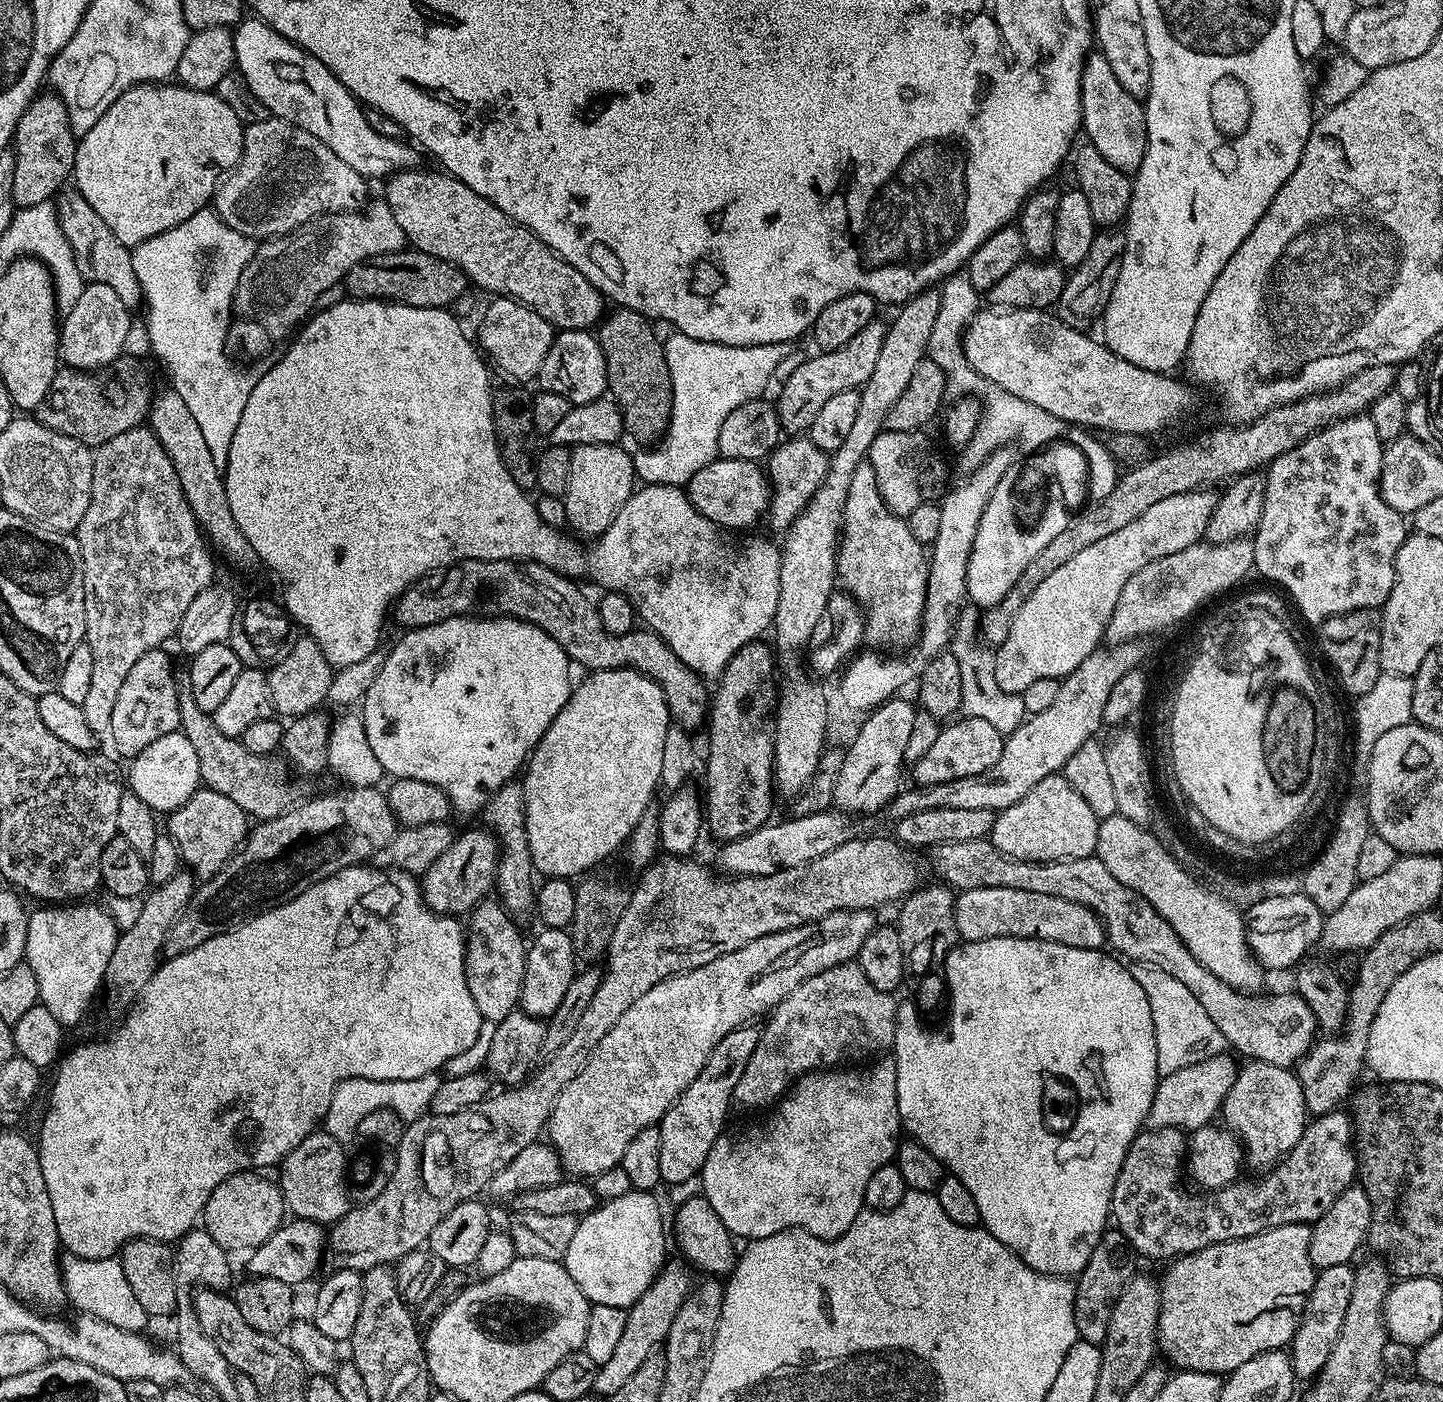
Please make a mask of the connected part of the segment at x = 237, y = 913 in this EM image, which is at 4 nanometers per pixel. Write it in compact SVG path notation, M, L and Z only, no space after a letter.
M344 786L341 789L341 792L328 792L325 796L316 796L297 808L289 807L281 816L259 821L249 831L244 843L219 868L212 879L203 881L195 889L185 912L169 930L163 955L169 957L186 954L186 950L194 950L196 946L202 946L202 942L231 928L237 928L250 918L298 898L298 894L302 894L302 890L306 890L314 882L322 882L322 878L330 878L338 874L338 870L355 868L375 858L378 850L382 850L382 846L386 846L386 842L390 842L390 838L394 838L398 831L387 795L379 787Z

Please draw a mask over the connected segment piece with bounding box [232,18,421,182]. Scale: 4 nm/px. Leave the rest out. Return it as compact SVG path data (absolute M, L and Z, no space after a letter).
M259 18L241 20L232 32L232 41L236 55L235 71L239 72L242 78L246 78L246 86L254 90L262 106L266 106L275 119L290 122L306 130L306 134L314 134L318 142L330 146L330 150L334 150L334 154L338 154L338 158L342 158L342 162L346 162L346 166L350 166L350 170L354 170L359 176L375 182L379 176L387 178L395 172L404 172L407 168L417 167L421 163L421 153L415 143L378 134L378 130L370 126L367 111L352 92L342 86L339 78L330 70L326 70L326 66L322 66L322 62L318 62L318 58L311 56L306 49L282 38L282 34L278 34L278 30L274 30L266 21Z

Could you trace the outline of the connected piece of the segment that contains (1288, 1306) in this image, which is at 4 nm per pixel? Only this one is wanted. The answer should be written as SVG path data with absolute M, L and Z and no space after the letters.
M1291 1224L1290 1226L1278 1226L1266 1230L1262 1234L1254 1234L1245 1240L1231 1240L1230 1242L1218 1242L1214 1246L1206 1246L1197 1252L1191 1252L1185 1256L1177 1256L1167 1265L1164 1272L1164 1280L1160 1284L1160 1317L1156 1327L1156 1338L1159 1351L1163 1359L1169 1365L1177 1364L1177 1369L1186 1372L1214 1372L1217 1374L1227 1374L1238 1370L1242 1362L1250 1362L1254 1354L1269 1352L1275 1348L1287 1349L1292 1343L1296 1328L1304 1318L1308 1307L1308 1296L1316 1286L1317 1268L1310 1262L1310 1236L1311 1227L1306 1224Z

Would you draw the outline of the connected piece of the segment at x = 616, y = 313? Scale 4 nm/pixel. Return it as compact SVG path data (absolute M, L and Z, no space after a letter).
M619 306L613 307L598 325L600 349L606 358L606 370L608 371L608 392L620 408L625 433L629 437L633 436L640 446L655 445L667 433L668 419L672 413L672 383L670 382L670 370L666 366L664 357L664 340L656 337L656 332L652 328L655 328L653 321L648 317L640 312Z

